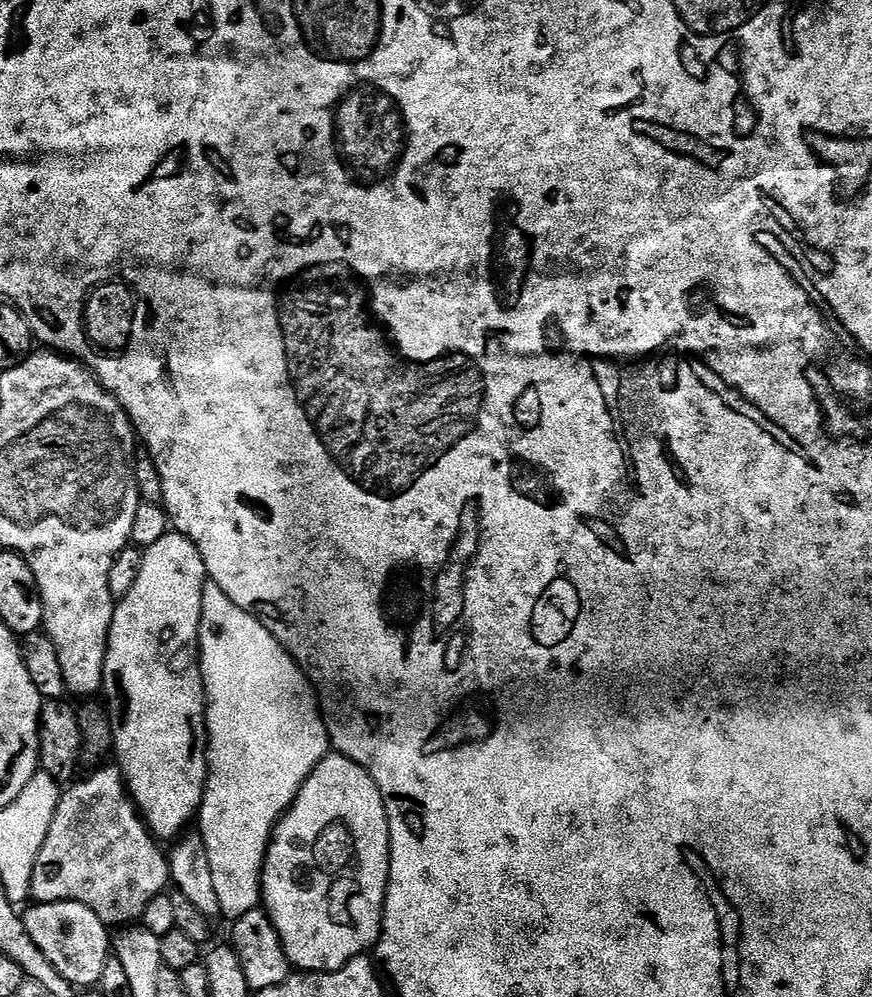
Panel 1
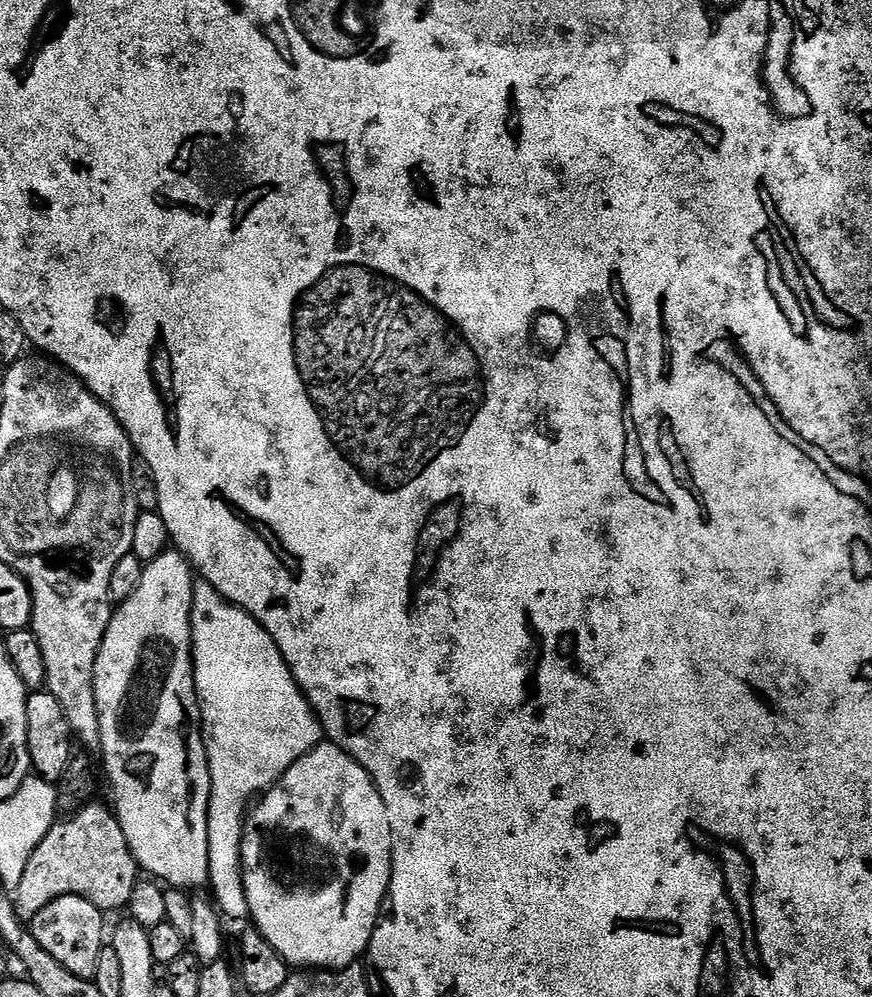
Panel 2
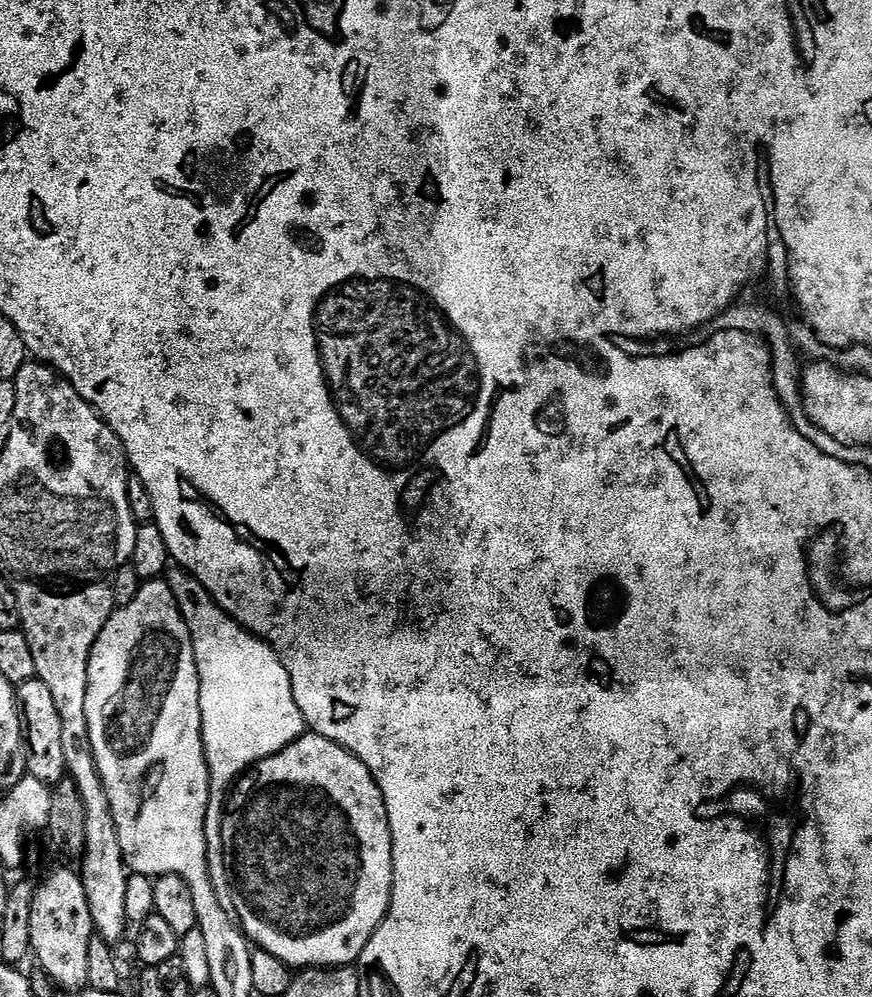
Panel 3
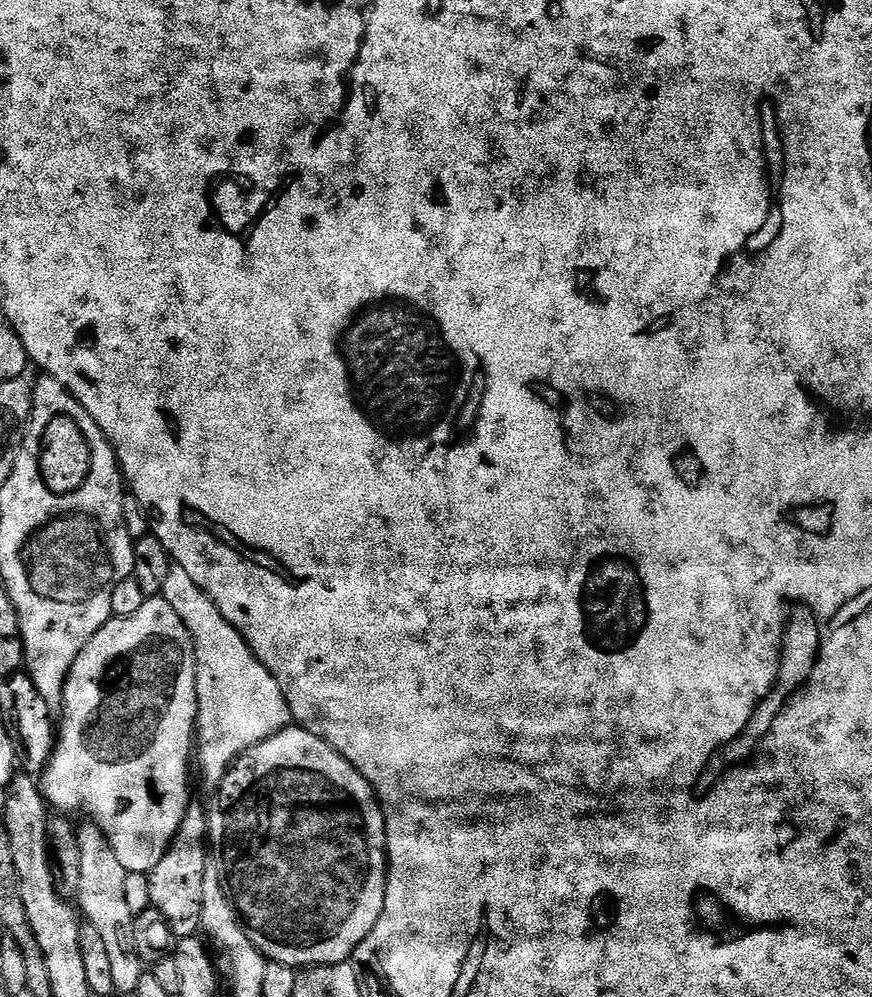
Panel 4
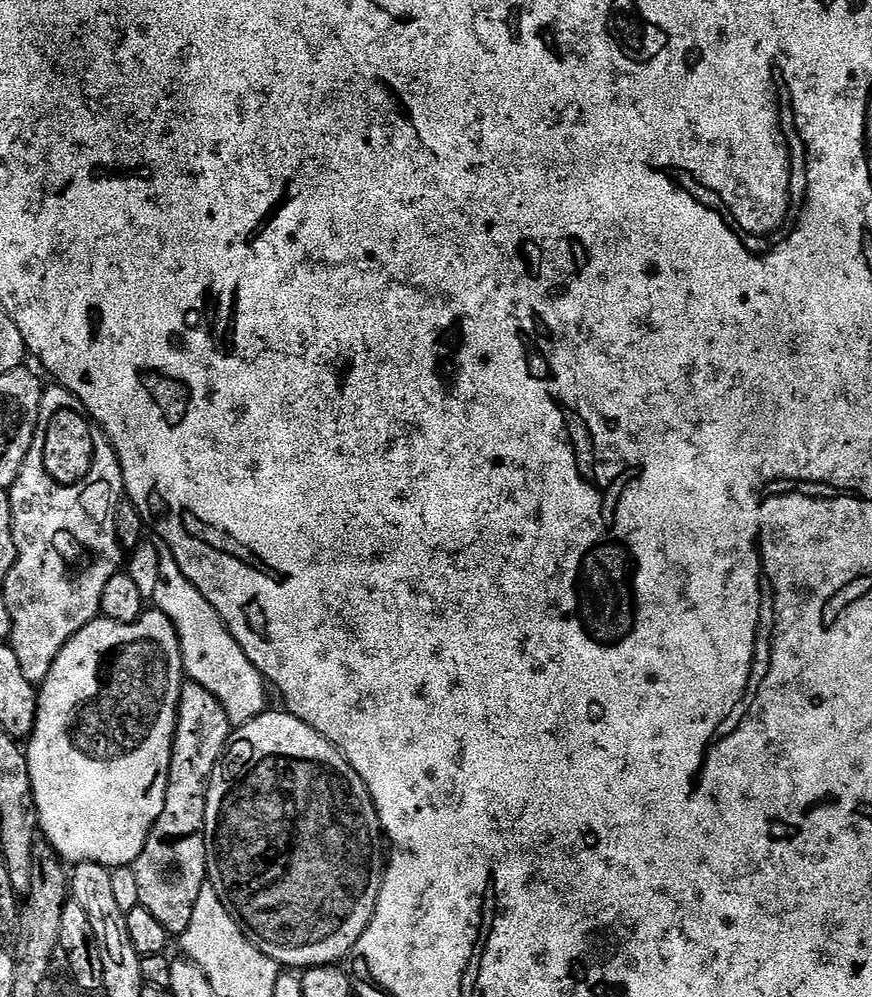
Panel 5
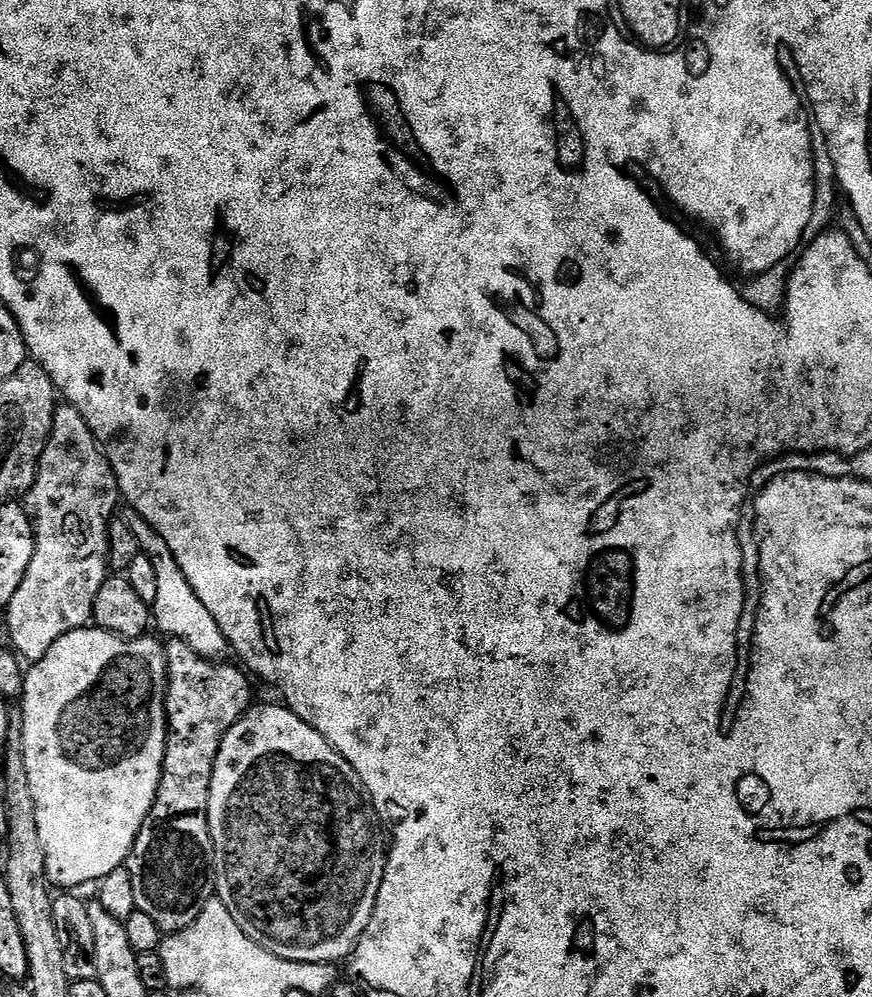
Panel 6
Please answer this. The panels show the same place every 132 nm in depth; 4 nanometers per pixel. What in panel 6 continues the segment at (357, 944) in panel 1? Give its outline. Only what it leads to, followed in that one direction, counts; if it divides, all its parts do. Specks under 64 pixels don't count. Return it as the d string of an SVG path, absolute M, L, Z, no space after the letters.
M260 704L248 709L224 737L218 750L218 758L212 767L210 782L210 802L208 803L208 829L212 839L212 858L214 861L214 892L226 910L234 917L234 922L242 926L242 934L262 946L270 954L283 960L294 962L314 962L315 964L331 964L347 961L352 955L360 936L372 917L372 911L378 898L378 890L382 886L384 868L388 865L386 836L380 833L382 821L368 797L364 784L358 778L354 766L342 758L328 744L318 730L314 730L302 718L298 718L286 706L276 704Z

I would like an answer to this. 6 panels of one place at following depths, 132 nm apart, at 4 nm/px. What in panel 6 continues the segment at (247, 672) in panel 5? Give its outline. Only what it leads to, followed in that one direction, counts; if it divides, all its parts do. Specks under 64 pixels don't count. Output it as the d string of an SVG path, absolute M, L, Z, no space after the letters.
M135 510L129 511L129 514L127 513L123 519L126 526L130 526L130 534L134 534L141 553L151 558L156 567L158 598L154 598L154 602L150 606L150 616L155 627L157 624L165 632L165 637L184 640L200 656L223 657L220 655L224 651L227 653L230 648L228 640L222 634L218 622L214 622L214 614L210 614L210 610L206 610L206 606L202 606L198 594L194 594L190 582L186 582L186 574L182 574L178 562L174 562L174 554L170 554L170 546L166 546L166 542L162 542L159 534Z

